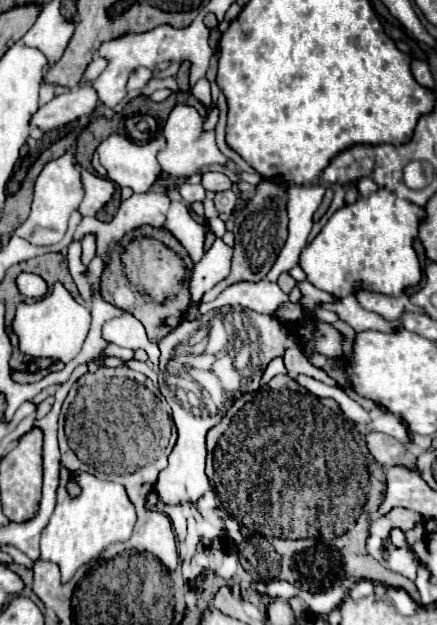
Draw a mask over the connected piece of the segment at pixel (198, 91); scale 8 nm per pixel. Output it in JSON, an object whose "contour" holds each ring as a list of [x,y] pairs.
{"contour":[[[201,78],[195,86],[193,86],[193,90],[191,90],[191,94],[203,104],[203,106],[209,106],[211,104],[211,94],[209,94],[209,80],[207,78]]]}

